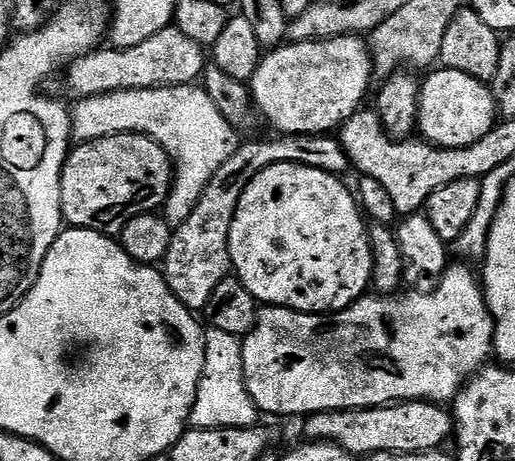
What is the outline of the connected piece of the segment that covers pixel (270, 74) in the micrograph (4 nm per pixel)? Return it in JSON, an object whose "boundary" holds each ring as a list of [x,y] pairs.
{"boundary":[[[361,36],[323,37],[317,41],[295,41],[271,48],[258,62],[250,78],[250,95],[263,114],[270,116],[279,134],[333,134],[353,113],[363,108],[366,92],[374,77],[374,62],[370,59],[369,44]]]}

